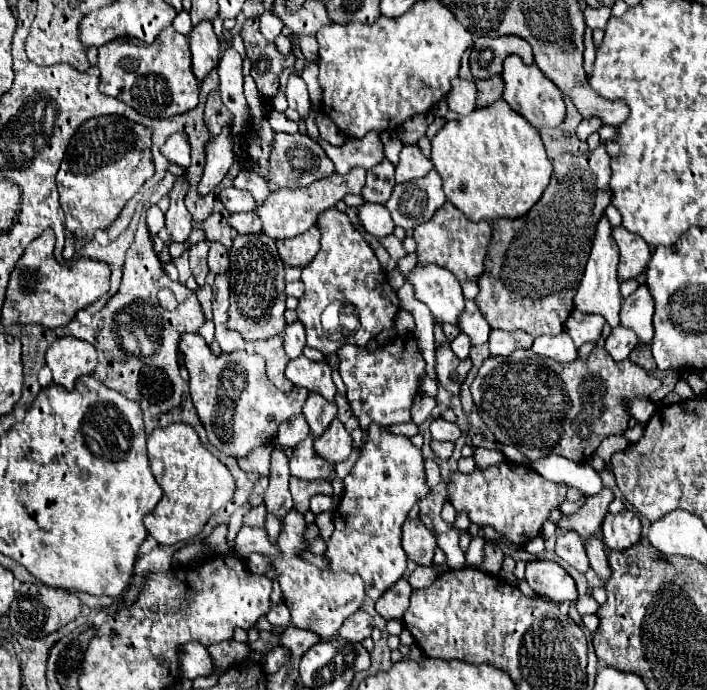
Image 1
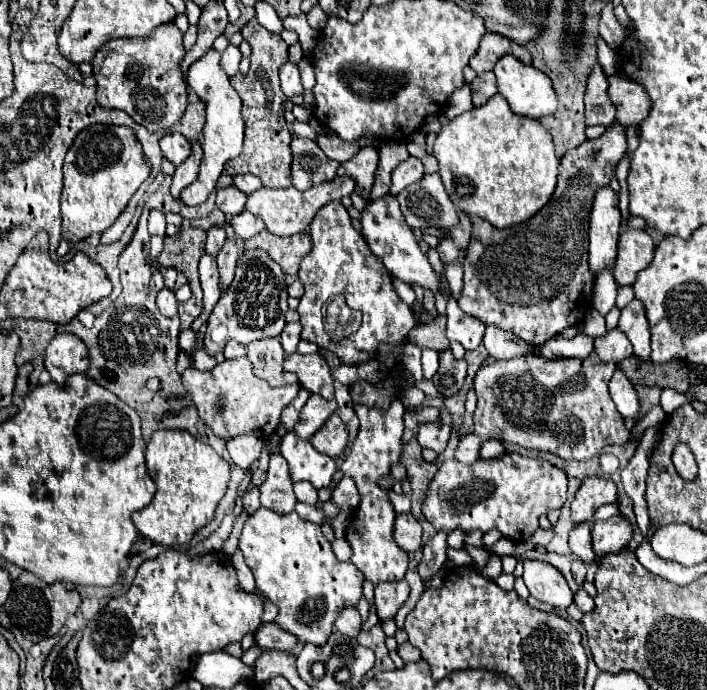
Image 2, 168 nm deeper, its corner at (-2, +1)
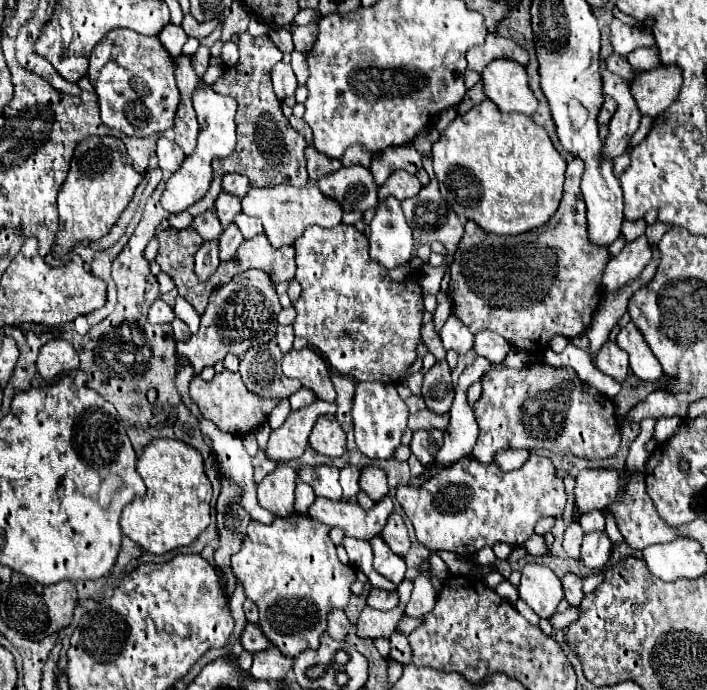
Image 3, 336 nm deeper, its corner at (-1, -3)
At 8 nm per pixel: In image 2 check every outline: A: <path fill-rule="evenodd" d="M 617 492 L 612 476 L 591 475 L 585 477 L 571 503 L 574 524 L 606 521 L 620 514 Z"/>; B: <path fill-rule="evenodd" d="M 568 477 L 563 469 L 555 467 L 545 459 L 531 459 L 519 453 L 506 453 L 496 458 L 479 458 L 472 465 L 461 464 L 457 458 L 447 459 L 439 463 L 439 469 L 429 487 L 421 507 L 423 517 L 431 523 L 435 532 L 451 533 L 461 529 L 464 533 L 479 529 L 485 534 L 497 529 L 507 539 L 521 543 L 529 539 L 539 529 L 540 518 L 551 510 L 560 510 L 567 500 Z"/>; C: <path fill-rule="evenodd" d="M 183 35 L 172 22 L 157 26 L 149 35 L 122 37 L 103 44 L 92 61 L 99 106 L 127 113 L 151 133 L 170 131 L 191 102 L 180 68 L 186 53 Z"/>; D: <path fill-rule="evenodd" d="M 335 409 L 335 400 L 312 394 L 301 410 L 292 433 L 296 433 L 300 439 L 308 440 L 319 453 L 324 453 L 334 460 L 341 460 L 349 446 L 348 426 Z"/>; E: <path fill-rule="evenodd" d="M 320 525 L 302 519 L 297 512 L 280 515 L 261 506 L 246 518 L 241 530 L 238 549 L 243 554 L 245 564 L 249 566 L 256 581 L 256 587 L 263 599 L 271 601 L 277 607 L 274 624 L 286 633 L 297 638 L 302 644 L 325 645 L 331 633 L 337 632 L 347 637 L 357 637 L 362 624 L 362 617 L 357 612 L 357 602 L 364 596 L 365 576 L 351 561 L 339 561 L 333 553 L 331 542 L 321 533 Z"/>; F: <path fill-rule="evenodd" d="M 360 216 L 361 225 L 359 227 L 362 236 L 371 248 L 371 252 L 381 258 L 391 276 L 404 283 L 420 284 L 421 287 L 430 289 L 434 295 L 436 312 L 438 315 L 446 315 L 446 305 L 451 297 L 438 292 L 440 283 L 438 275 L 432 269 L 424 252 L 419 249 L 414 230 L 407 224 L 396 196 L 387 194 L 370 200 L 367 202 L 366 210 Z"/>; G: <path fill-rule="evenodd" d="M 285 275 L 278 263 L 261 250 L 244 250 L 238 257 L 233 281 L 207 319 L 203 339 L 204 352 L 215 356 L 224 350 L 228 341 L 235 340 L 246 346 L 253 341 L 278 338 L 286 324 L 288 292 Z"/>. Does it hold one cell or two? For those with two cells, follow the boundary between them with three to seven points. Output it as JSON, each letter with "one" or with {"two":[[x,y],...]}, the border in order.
{"A":{"two":[[616,503],[604,503],[592,515],[592,522]]},"B":"one","C":"one","D":{"two":[[334,412],[320,426],[308,440]]},"E":{"two":[[355,607],[345,608],[336,617],[333,621],[335,628]]},"F":"one","G":"one"}

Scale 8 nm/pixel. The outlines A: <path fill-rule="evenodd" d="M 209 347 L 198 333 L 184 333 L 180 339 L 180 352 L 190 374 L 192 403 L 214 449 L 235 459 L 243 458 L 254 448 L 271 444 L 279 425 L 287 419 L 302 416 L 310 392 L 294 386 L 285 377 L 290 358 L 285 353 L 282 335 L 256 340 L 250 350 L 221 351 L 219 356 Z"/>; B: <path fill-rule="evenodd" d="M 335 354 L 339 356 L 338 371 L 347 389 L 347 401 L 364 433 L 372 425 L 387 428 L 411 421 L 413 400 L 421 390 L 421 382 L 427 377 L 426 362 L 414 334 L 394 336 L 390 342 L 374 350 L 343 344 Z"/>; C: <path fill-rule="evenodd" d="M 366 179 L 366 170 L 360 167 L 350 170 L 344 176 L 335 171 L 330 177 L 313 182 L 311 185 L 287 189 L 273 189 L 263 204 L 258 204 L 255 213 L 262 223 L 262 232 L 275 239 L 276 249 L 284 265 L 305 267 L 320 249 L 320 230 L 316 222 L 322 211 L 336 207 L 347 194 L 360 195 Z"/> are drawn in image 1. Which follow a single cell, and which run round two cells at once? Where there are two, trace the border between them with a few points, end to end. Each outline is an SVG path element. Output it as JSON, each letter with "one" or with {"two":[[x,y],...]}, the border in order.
{"A":{"two":[[250,351],[257,353],[263,359],[266,376],[278,389],[285,392],[294,387]]},"B":"one","C":{"two":[[315,226],[313,225],[301,233],[280,238],[276,241]]}}

